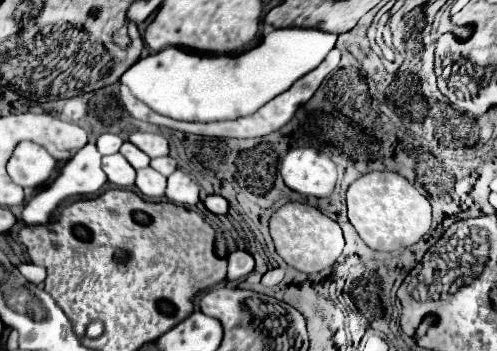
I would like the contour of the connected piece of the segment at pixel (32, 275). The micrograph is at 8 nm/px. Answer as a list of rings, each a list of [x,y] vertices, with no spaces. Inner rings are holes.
[[[21,263],[19,271],[33,285],[39,285],[39,283],[45,281],[45,267],[39,267],[39,265],[33,265],[33,263]]]

